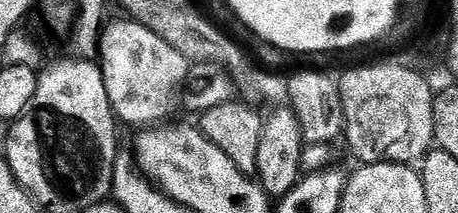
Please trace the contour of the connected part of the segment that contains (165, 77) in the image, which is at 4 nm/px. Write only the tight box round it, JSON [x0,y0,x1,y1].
[97,19,188,126]

